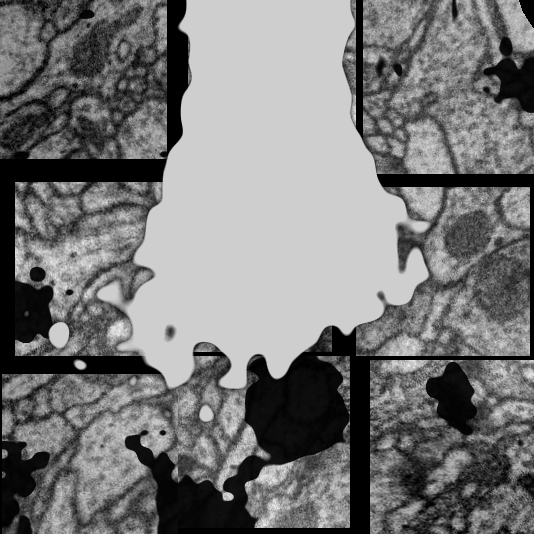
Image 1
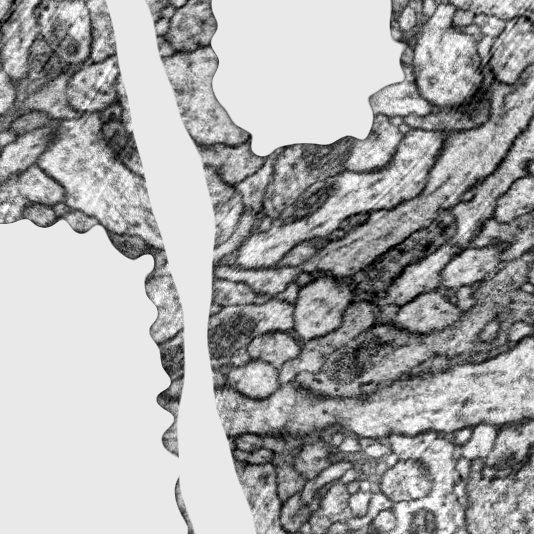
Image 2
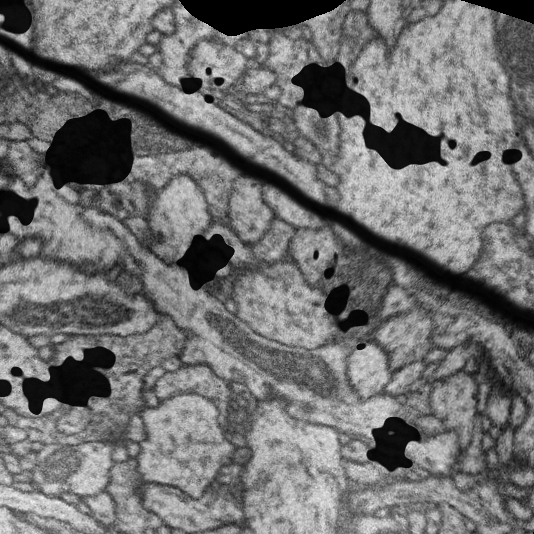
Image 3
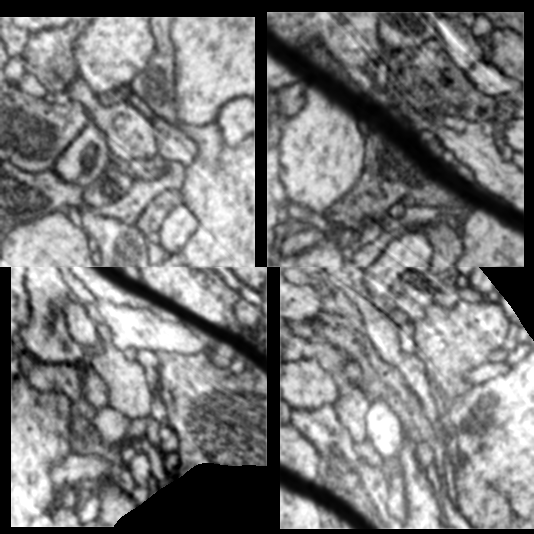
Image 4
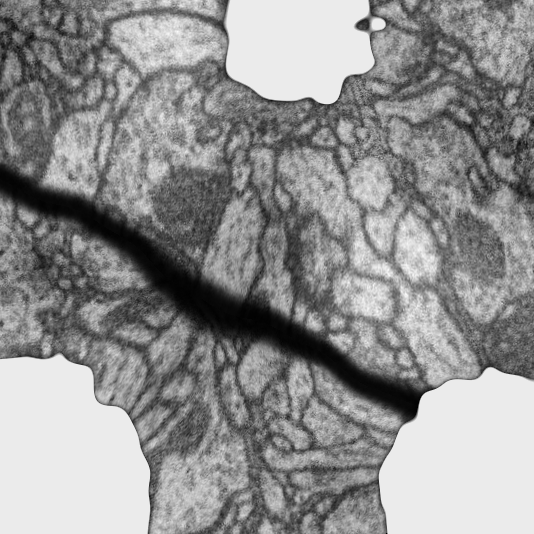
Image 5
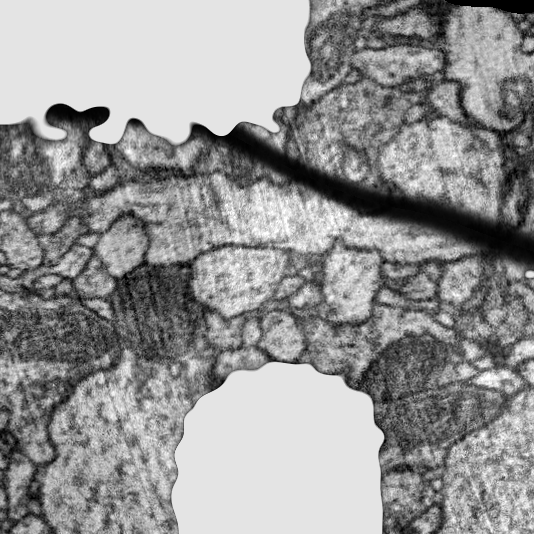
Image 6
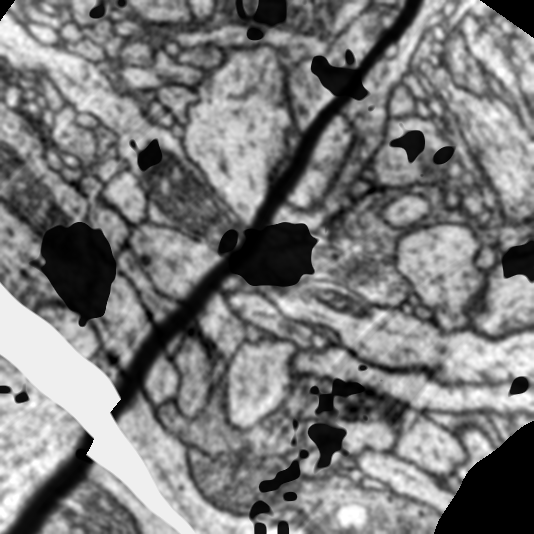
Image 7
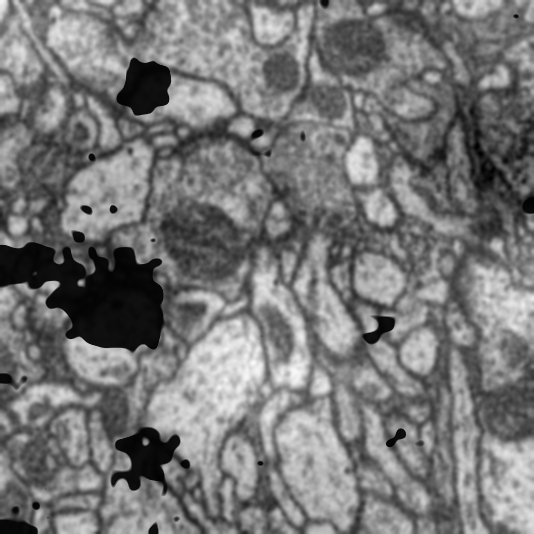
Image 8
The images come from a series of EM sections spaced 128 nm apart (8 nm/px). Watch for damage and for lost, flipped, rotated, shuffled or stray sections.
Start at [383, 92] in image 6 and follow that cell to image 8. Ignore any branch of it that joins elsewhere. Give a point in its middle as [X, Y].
[207, 205]

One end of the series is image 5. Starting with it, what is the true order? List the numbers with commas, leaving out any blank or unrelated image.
5, 1, 8, 4, 2, 7, 3, 6

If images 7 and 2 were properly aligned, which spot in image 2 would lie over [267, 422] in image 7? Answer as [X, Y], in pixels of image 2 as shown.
[355, 303]

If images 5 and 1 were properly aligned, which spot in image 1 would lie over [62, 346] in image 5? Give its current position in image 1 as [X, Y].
[71, 106]

